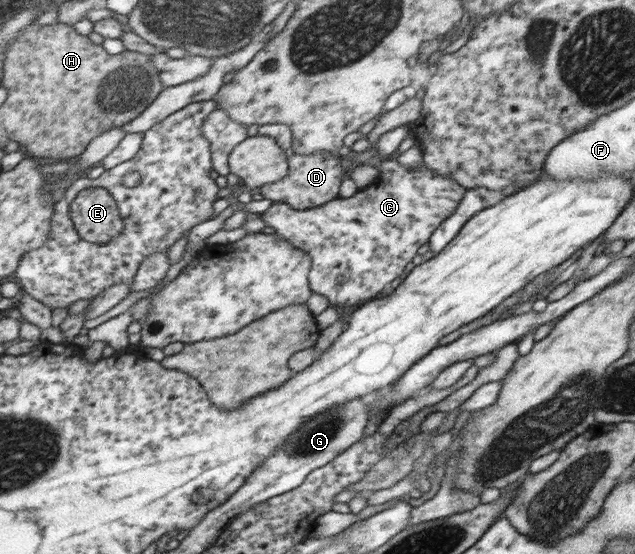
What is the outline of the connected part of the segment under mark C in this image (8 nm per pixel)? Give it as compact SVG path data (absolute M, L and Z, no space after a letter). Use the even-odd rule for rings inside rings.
M387 158L381 161L376 179L355 195L335 198L316 208L298 210L289 204L279 202L271 205L264 213L265 225L272 227L275 234L288 239L294 246L310 252L312 272L310 285L312 290L327 299L327 303L338 308L353 306L359 301L367 302L395 277L401 275L403 267L415 259L417 247L427 243L431 231L435 231L447 217L451 216L459 205L467 189L451 177L436 173L424 163L418 167L408 167L399 160Z

